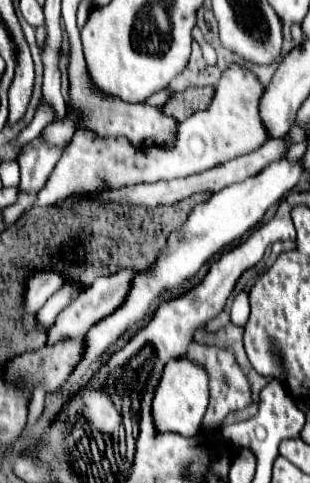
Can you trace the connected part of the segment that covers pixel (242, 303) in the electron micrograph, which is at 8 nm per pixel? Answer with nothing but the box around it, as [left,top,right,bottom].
[231,292,249,326]

